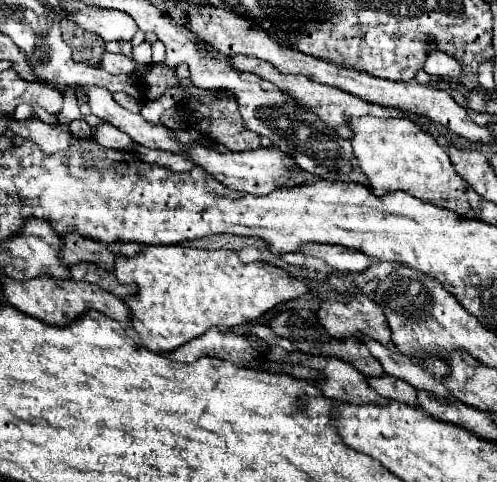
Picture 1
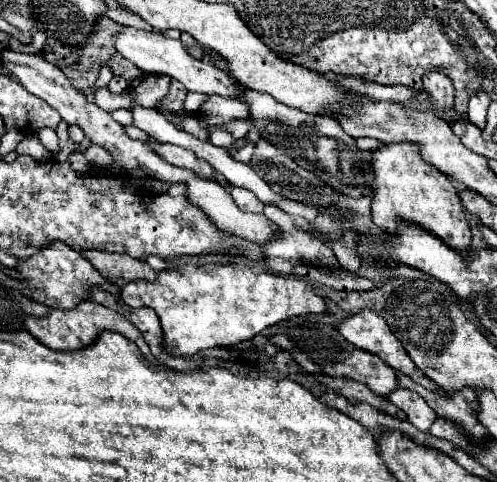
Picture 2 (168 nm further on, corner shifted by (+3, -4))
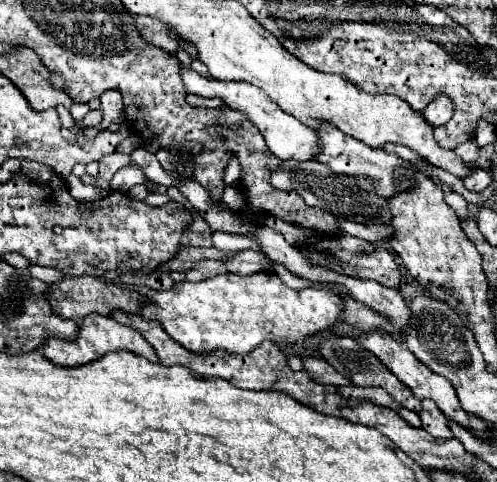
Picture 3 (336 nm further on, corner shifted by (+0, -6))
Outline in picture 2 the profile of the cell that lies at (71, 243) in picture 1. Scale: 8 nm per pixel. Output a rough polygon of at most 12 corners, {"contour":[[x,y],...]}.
{"contour":[[84,250],[92,266],[118,288],[156,272],[136,258]]}

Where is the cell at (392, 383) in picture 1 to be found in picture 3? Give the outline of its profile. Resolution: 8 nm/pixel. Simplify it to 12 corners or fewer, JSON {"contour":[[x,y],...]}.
{"contour":[[423,400],[419,418],[437,440],[453,438],[449,420],[431,400]]}

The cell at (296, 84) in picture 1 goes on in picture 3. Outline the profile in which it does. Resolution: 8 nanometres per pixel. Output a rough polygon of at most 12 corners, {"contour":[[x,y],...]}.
{"contour":[[475,140],[455,150],[469,166],[475,166],[479,146]]}

